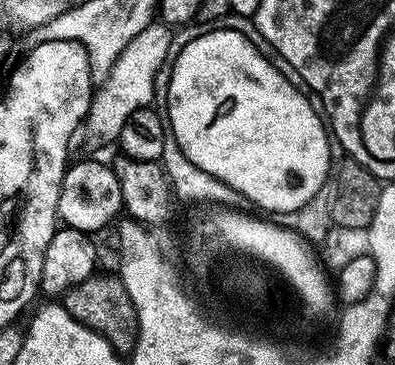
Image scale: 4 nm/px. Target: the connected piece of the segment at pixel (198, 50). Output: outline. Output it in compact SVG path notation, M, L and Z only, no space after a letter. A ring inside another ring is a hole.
M220 28L187 42L179 54L167 93L168 131L175 142L179 142L183 154L187 154L199 170L220 180L226 189L242 192L251 203L269 212L284 214L299 210L315 198L331 172L331 136L326 121L314 101L292 79L289 81L243 33Z

